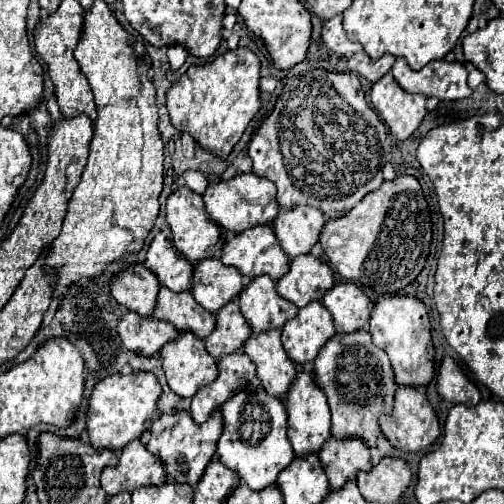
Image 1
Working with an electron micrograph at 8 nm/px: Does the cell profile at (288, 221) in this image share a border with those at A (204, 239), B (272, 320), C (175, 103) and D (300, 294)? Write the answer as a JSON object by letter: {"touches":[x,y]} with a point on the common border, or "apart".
{"A":"apart","B":"apart","C":"apart","D":{"touches":[299,254]}}

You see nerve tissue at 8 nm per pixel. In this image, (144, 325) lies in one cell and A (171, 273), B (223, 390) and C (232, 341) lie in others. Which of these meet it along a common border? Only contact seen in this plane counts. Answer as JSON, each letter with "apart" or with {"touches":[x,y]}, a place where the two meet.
{"A":"apart","B":"apart","C":"apart"}

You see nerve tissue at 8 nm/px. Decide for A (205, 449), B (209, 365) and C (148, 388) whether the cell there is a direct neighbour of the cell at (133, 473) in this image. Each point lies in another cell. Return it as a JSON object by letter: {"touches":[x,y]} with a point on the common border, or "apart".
{"A":{"touches":[158,460]},"B":"apart","C":{"touches":[128,442]}}

